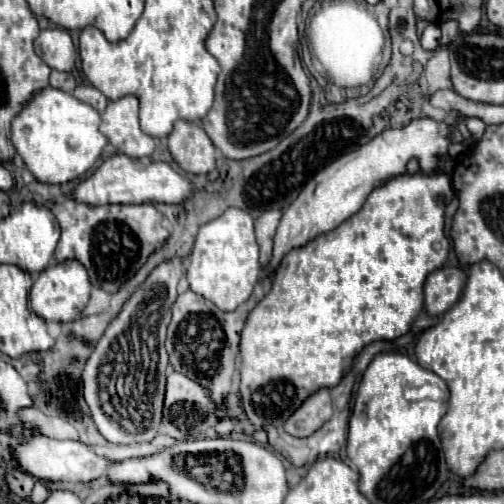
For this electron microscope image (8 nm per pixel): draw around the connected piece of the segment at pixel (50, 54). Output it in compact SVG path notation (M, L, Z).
M47 28L35 40L37 56L53 70L71 72L75 66L75 46L67 30Z

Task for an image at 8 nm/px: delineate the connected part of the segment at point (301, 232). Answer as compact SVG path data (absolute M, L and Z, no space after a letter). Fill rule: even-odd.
M423 118L423 120L413 120L407 126L401 128L391 128L381 134L377 134L371 142L363 144L361 148L337 158L331 162L327 168L317 172L307 184L305 190L295 198L295 202L285 210L277 234L275 234L275 248L273 248L273 258L269 266L263 266L263 276L273 274L289 250L295 250L297 246L309 244L313 238L319 234L325 234L329 230L335 230L341 222L351 218L365 202L367 194L383 184L387 178L399 176L405 172L405 166L409 158L419 158L421 172L431 174L435 166L441 166L443 170L451 172L451 162L441 162L439 156L447 154L449 146L449 130L445 124L435 122L433 118Z

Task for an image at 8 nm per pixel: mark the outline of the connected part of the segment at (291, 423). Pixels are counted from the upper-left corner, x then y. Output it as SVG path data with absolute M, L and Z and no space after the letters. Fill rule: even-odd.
M327 388L313 392L305 404L301 404L285 422L285 432L295 438L307 438L315 434L333 416L333 404Z

